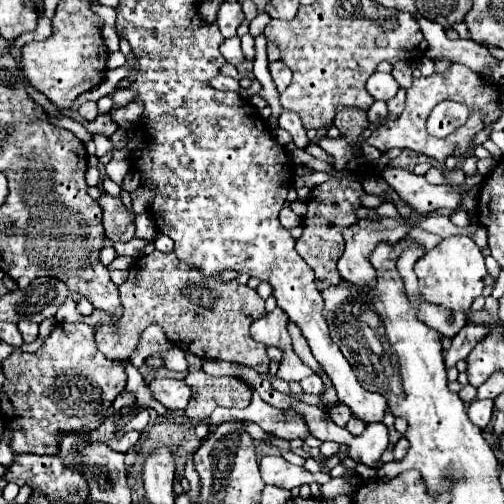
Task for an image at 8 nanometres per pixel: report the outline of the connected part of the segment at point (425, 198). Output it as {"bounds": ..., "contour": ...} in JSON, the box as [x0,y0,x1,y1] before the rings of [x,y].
{"bounds":[382,167,466,217],"contour":[[[386,167],[382,171],[382,179],[400,195],[402,201],[414,207],[420,217],[440,207],[456,209],[466,195],[466,187],[452,189],[450,185],[430,185],[422,175],[414,175],[408,169]]]}

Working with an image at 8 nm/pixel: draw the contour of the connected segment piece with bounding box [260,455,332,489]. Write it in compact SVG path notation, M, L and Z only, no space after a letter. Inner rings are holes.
M266 455L266 457L262 457L260 475L264 477L266 485L276 485L276 487L284 487L284 489L294 489L294 487L300 487L304 483L308 483L308 485L310 483L324 485L324 483L328 483L332 479L328 471L310 473L304 467L288 463L282 455Z

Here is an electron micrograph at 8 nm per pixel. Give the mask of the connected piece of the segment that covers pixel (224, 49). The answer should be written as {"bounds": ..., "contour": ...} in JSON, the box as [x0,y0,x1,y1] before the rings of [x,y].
{"bounds":[220,35,246,65],"contour":[[[238,35],[226,39],[226,41],[220,45],[220,53],[222,53],[222,55],[226,57],[226,61],[232,63],[232,65],[240,65],[240,63],[246,61],[246,57],[244,57],[244,53],[242,53],[242,47],[240,47],[240,37],[238,37]]]}

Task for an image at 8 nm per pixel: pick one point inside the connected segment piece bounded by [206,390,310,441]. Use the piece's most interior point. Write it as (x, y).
(288, 424)

